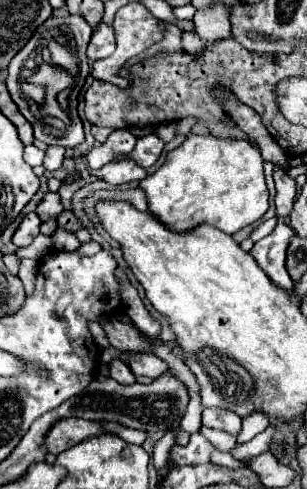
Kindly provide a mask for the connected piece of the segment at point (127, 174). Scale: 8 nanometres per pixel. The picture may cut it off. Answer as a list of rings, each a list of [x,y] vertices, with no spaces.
[[[121,158],[105,164],[99,170],[89,168],[89,171],[91,175],[103,178],[113,186],[119,186],[119,184],[125,184],[125,182],[131,182],[131,180],[143,180],[147,176],[145,168],[137,168],[137,164],[133,164],[133,160],[121,162]]]

